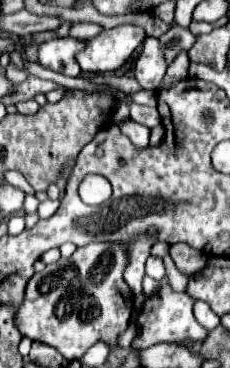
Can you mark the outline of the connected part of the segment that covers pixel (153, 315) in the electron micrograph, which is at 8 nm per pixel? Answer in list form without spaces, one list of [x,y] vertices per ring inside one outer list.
[[[165,275],[159,281],[159,289],[147,297],[145,305],[141,307],[141,313],[137,317],[137,335],[133,339],[133,349],[145,349],[151,347],[155,343],[177,343],[177,341],[189,341],[189,339],[201,339],[205,341],[209,331],[197,323],[197,319],[193,317],[193,299],[189,299],[187,293],[177,293],[171,285],[169,285],[169,277]]]

